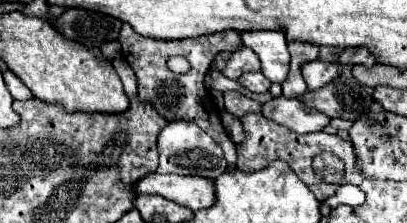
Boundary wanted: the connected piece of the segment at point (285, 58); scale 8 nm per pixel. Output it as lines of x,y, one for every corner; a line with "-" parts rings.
261,30
239,34
243,46
251,48
261,60
261,72
271,82
283,82
289,72
289,50
285,34
279,30

